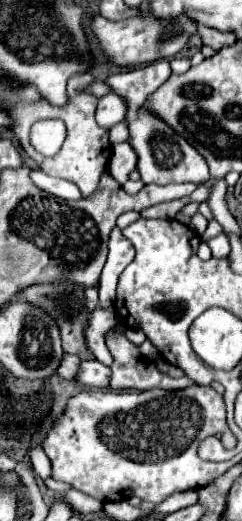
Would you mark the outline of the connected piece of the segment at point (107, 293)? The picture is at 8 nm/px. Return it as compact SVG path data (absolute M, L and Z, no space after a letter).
M114 227L108 241L108 261L100 275L100 305L112 307L116 297L116 283L120 273L126 269L126 265L134 259L134 247L128 243L128 239L122 235L120 227Z

